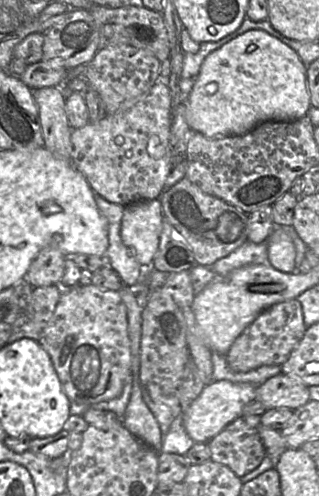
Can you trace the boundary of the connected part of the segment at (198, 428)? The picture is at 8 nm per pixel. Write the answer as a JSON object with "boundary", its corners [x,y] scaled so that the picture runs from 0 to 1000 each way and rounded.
{"boundary":[[[715,766],[649,772],[627,796],[571,837],[586,875],[608,891],[652,893],[718,853],[755,839],[762,821],[799,804],[806,778],[787,772],[724,770]]]}

